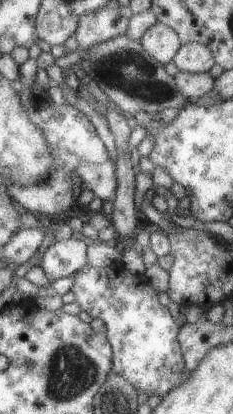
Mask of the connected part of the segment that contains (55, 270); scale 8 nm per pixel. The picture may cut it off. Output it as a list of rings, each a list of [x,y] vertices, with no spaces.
[[[80,239],[56,241],[44,250],[38,265],[49,281],[76,274],[87,265],[86,243]]]

